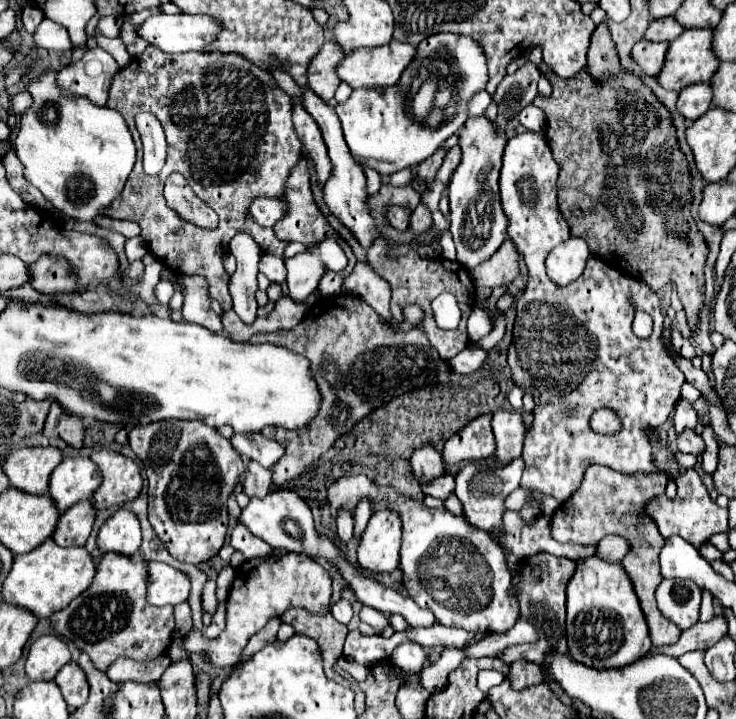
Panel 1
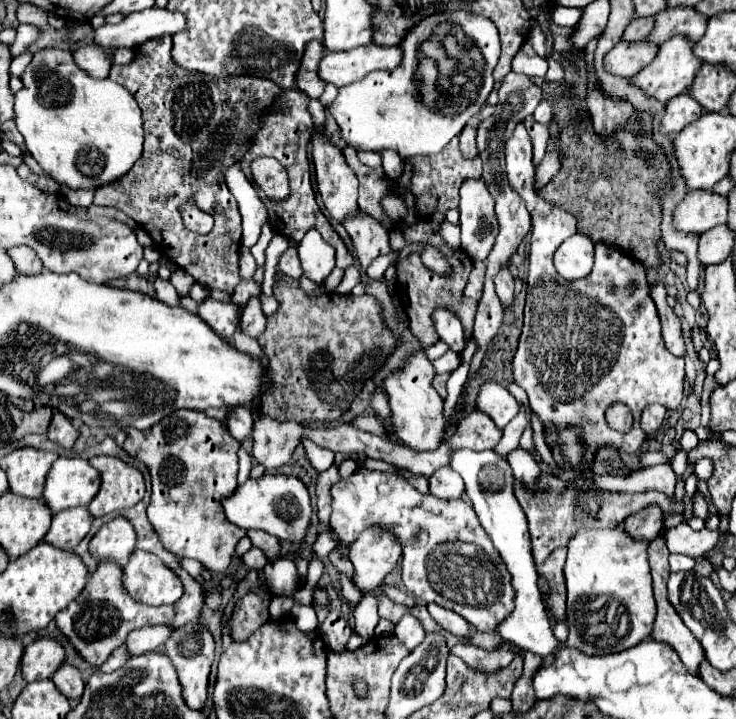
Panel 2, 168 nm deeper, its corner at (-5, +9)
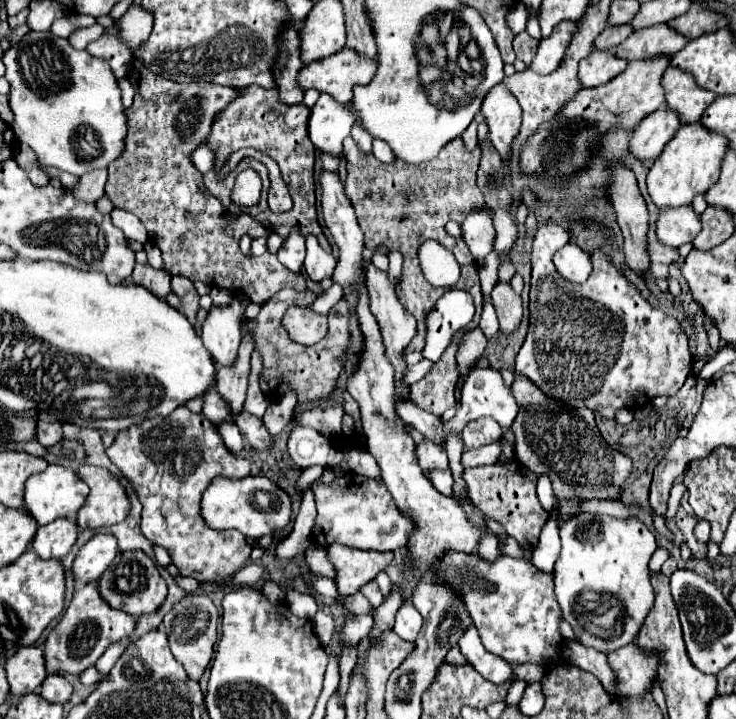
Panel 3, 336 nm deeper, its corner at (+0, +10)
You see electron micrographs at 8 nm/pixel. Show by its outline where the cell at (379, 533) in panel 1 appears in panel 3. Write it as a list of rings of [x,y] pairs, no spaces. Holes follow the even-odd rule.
[[[330,545],[326,553],[328,561],[336,569],[334,583],[338,587],[338,593],[344,597],[358,593],[362,585],[372,581],[392,561],[390,551],[362,551],[342,545]]]

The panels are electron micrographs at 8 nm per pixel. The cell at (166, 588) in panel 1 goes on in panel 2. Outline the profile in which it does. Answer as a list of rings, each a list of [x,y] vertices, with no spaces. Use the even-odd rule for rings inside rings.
[[[135,550],[123,568],[123,584],[129,594],[149,606],[175,604],[183,596],[183,584],[155,554]]]

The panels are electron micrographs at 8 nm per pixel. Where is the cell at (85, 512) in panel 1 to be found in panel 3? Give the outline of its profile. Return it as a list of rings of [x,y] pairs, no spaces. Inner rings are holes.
[[[70,519],[54,521],[54,525],[44,525],[36,531],[32,549],[40,559],[62,559],[68,555],[76,543],[78,527]]]

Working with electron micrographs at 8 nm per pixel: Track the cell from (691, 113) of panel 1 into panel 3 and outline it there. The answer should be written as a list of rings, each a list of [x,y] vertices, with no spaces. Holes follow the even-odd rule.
[[[670,109],[654,111],[650,113],[650,117],[644,117],[634,129],[628,149],[638,161],[650,165],[660,157],[664,145],[670,141],[670,137],[674,137],[674,131],[678,127],[680,121],[676,113],[670,113]]]

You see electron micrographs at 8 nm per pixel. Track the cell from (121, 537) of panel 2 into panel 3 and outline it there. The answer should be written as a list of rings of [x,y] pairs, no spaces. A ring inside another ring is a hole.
[[[98,533],[94,535],[76,555],[74,565],[72,565],[72,575],[76,581],[82,583],[96,583],[98,577],[102,575],[102,571],[106,571],[106,567],[110,565],[110,561],[116,557],[118,547],[116,541],[106,535],[106,533]]]

